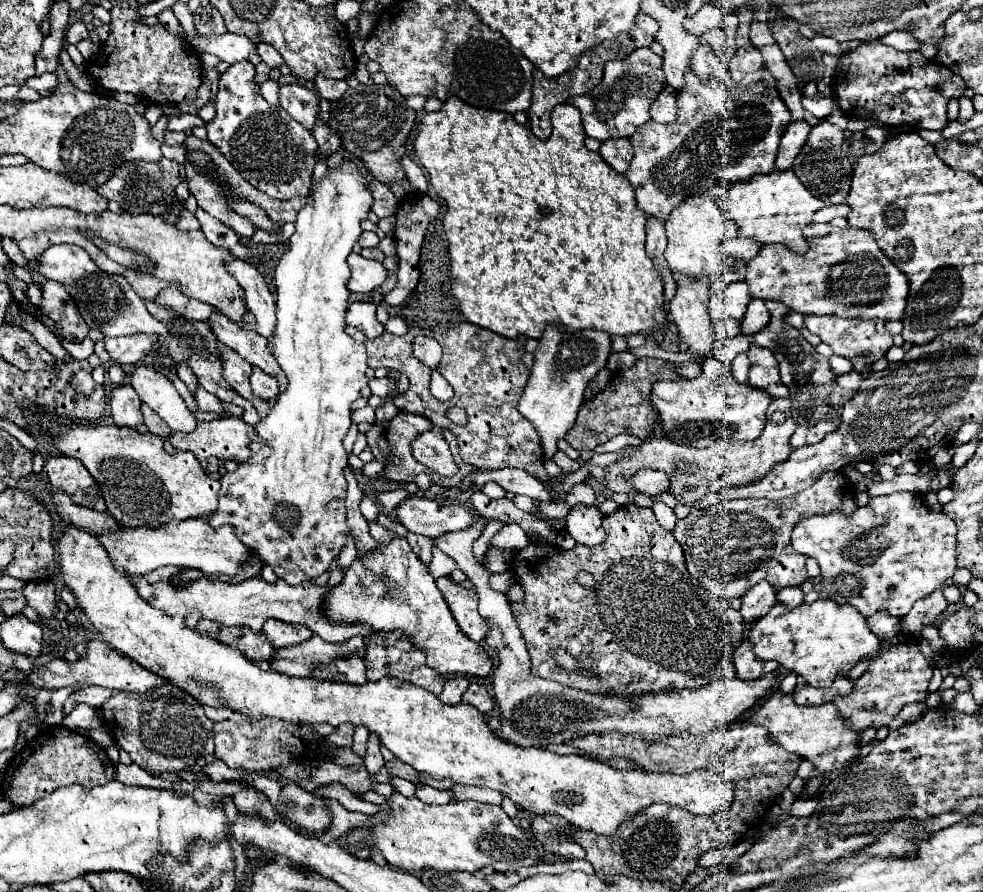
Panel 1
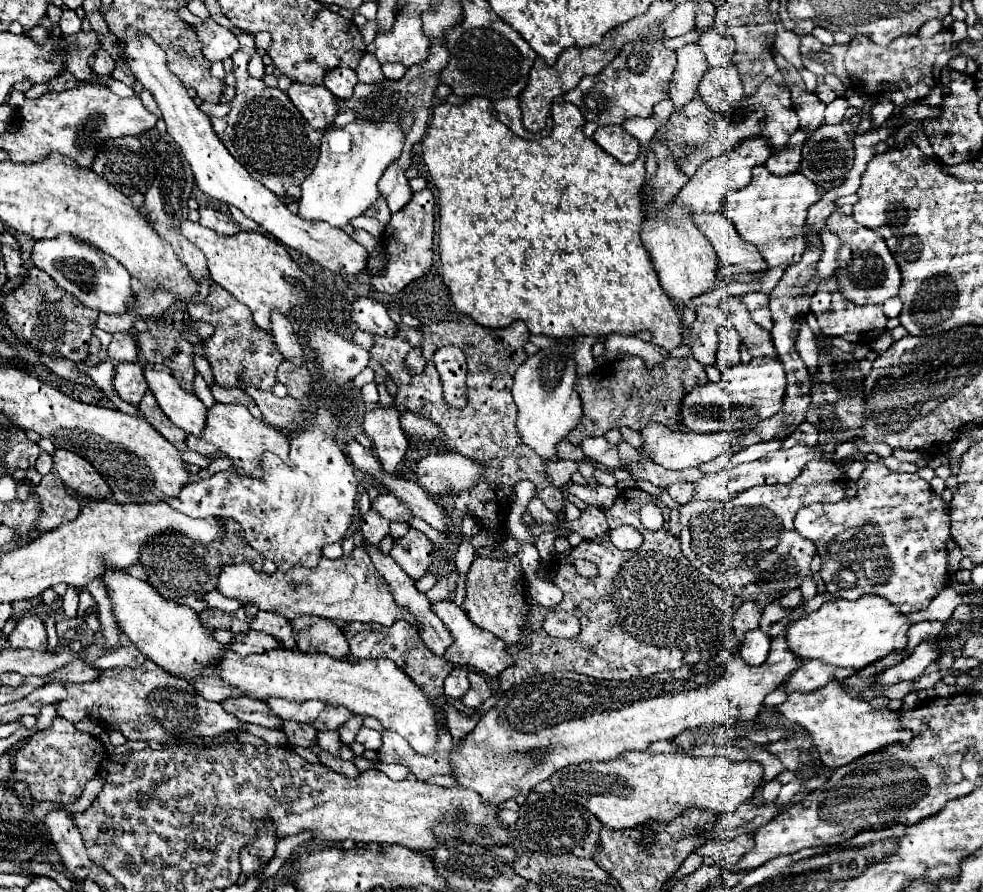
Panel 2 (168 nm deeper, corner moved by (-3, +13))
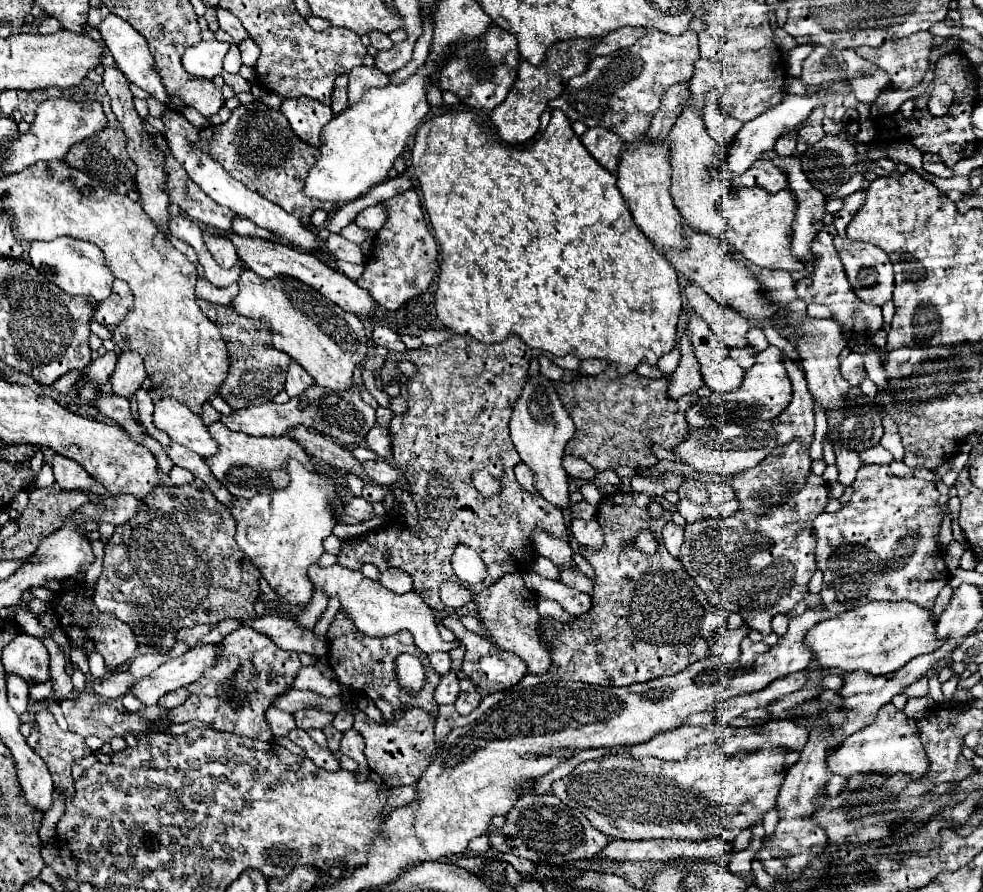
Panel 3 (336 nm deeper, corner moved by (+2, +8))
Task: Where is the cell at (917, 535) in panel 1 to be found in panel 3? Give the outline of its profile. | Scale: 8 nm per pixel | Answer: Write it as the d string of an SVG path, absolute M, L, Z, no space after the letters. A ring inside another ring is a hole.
M864 464L860 466L852 488L854 494L850 504L834 514L822 512L814 520L818 538L816 562L824 572L824 588L820 592L824 608L832 614L840 614L874 600L910 600L932 610L936 596L948 584L948 568L944 566L944 554L938 546L938 530L944 510L938 506L940 492L936 484L920 478L898 478L890 472L890 466Z

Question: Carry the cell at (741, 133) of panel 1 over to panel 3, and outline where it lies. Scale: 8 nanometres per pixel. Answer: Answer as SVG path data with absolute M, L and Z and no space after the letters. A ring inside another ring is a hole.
M796 130L790 131L786 134L782 134L780 138L778 138L778 142L776 142L776 152L782 156L794 155L796 151L798 132ZM794 131L797 133L794 136Z

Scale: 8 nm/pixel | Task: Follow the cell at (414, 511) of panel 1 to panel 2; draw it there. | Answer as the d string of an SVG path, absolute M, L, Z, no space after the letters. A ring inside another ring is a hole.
M385 493L385 495L379 495L373 505L371 505L375 511L379 511L385 519L389 521L411 521L413 519L413 513L411 509L401 501L397 499L393 493Z

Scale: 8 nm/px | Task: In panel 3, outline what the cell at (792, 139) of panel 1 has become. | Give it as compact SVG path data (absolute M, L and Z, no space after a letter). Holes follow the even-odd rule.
M756 160L754 166L750 166L750 170L746 170L740 176L734 176L732 180L736 188L758 186L762 190L768 190L770 194L776 194L786 188L786 174L782 174L782 170L778 170L778 166L774 166L770 160Z

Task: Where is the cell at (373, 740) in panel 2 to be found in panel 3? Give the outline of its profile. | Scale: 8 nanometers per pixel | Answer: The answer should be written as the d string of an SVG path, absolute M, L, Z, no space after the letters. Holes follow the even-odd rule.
M354 728L346 730L342 740L340 740L340 748L338 748L344 756L350 756L352 760L358 762L358 772L370 772L366 768L366 756L364 756L364 738L360 736L360 732L356 732Z

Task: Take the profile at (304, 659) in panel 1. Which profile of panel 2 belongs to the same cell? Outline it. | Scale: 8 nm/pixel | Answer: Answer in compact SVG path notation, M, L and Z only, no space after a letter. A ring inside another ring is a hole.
M249 631L245 635L237 635L235 643L229 645L231 649L235 649L241 655L247 653L265 653L265 651L273 651L273 649L285 649L275 637L261 633L261 631Z

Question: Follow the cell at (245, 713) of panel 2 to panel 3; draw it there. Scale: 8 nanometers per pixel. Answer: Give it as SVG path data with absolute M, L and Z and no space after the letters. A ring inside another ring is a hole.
M272 706L272 708L266 712L266 718L268 718L268 722L270 722L270 728L272 728L272 734L274 734L274 736L288 736L288 732L296 728L292 714L288 714L288 712L280 710L280 708L274 708L274 706Z

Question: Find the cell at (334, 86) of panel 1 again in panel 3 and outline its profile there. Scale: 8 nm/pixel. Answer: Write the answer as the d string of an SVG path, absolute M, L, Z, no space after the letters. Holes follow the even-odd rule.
M348 74L338 76L334 92L332 92L332 106L330 106L334 114L340 114L348 106L348 90L346 90L346 86L348 86Z

